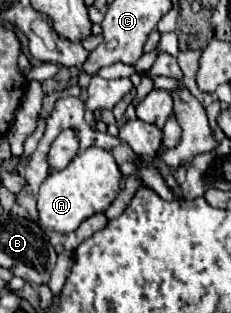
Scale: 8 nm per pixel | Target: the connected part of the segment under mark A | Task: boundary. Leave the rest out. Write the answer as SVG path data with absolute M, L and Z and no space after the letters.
M99 147L85 149L83 153L77 153L75 159L65 169L51 171L49 177L43 181L37 197L39 223L51 231L71 233L87 217L95 213L105 213L107 207L119 195L121 183L123 183L123 173L119 173L119 165L115 163L109 151Z

